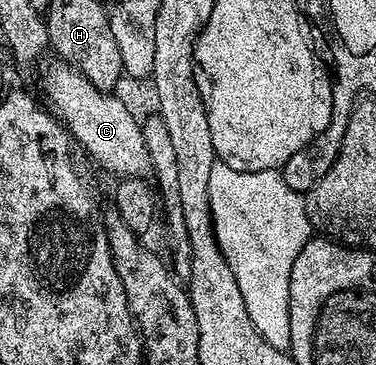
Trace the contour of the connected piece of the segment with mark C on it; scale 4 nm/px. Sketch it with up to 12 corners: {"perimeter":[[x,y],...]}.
{"perimeter":[[62,59],[42,91],[114,177],[152,166],[140,119]]}

